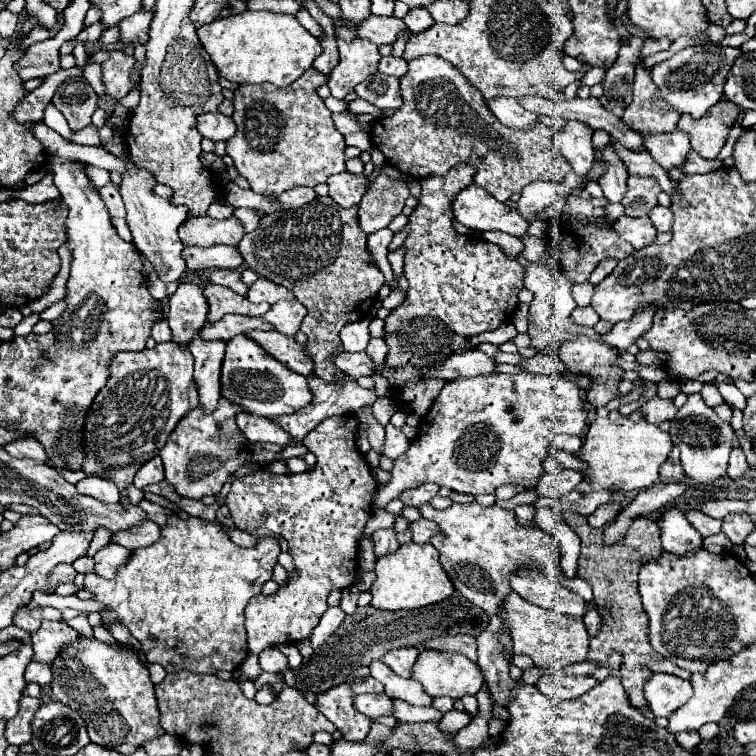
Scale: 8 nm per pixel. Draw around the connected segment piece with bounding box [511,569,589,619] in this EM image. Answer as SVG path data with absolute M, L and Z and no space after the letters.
M521 569L511 579L511 587L513 587L513 591L517 591L523 599L531 601L533 605L559 611L573 619L585 617L585 613L589 609L589 605L583 601L583 597L573 595L573 591L563 587L559 581L549 581L539 571Z

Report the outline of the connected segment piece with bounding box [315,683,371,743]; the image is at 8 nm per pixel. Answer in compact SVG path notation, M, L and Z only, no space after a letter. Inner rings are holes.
M341 683L329 691L319 693L315 707L343 733L343 739L361 743L369 733L371 719L359 713L353 701L355 693L349 683Z

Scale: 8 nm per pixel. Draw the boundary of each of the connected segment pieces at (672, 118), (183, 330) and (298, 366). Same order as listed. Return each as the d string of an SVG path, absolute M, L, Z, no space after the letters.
M639 61L633 83L633 103L627 105L623 123L641 137L671 133L677 129L677 111L673 111L673 107L665 107L665 103L657 103L657 99L653 99L655 89L657 87L651 81L649 71L645 71L643 63Z
M179 283L177 291L169 297L167 323L173 331L175 343L187 343L193 339L193 331L207 321L209 303L203 289L195 283Z
M247 331L249 339L253 339L259 347L263 347L273 359L287 365L291 371L301 375L311 375L313 365L309 363L309 355L305 355L305 347L299 345L293 337L281 335L277 331Z

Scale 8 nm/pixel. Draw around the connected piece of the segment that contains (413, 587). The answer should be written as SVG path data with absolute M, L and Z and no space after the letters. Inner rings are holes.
M411 541L401 545L397 551L377 559L375 573L377 579L371 585L371 595L373 595L371 605L379 609L391 609L391 611L417 609L417 607L439 603L455 591L453 583L449 581L443 567L439 565L439 551L431 543L419 545Z

